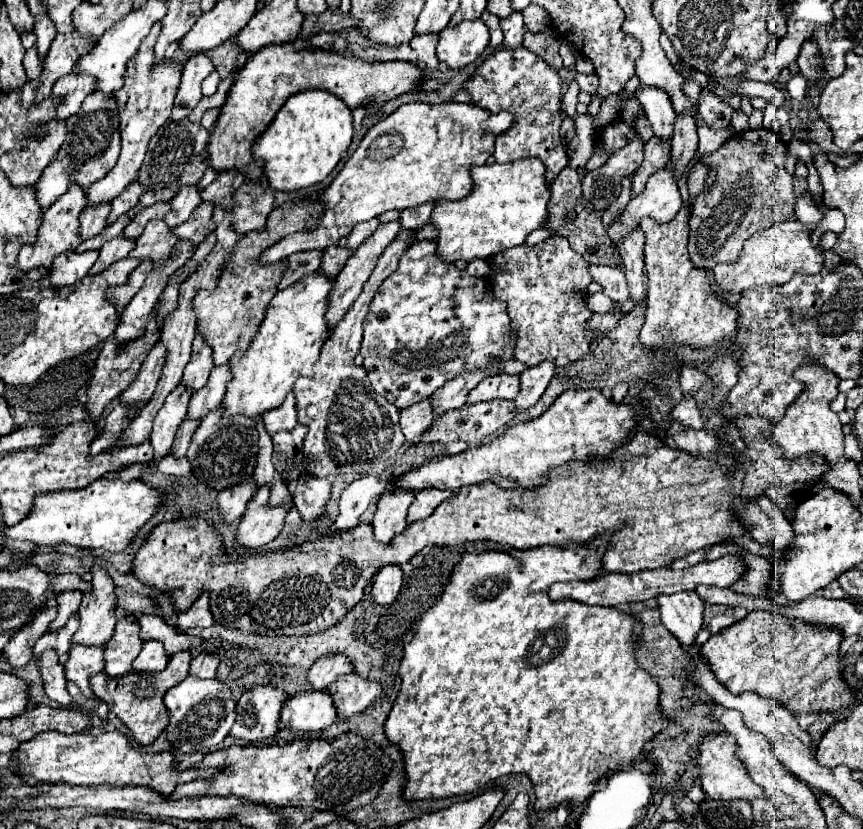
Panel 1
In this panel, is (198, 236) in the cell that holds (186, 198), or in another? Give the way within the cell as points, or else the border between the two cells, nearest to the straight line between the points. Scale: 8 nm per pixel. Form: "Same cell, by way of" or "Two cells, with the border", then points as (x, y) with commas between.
Two cells, with the border (173, 229), (176, 226), (179, 226), (180, 224), (186, 222), (186, 220), (188, 220), (188, 218), (191, 216), (191, 213), (203, 201)

